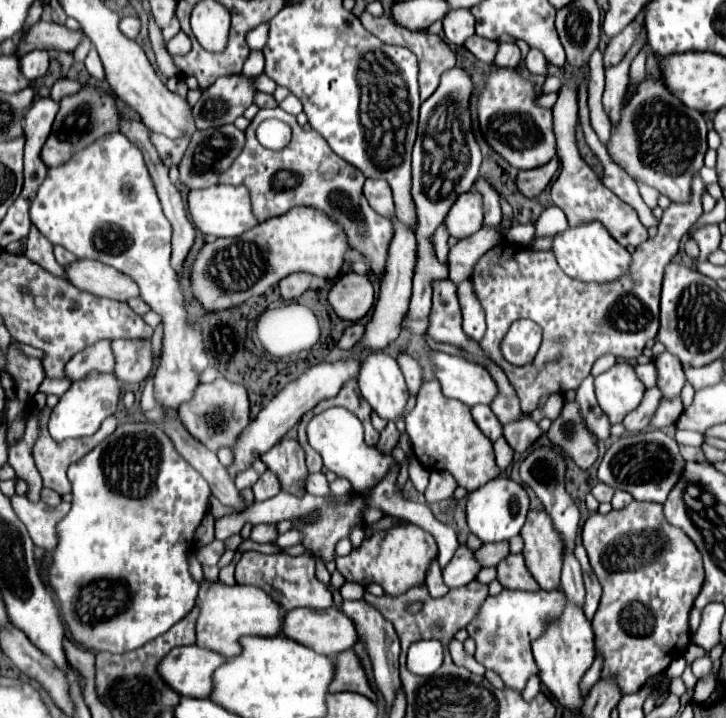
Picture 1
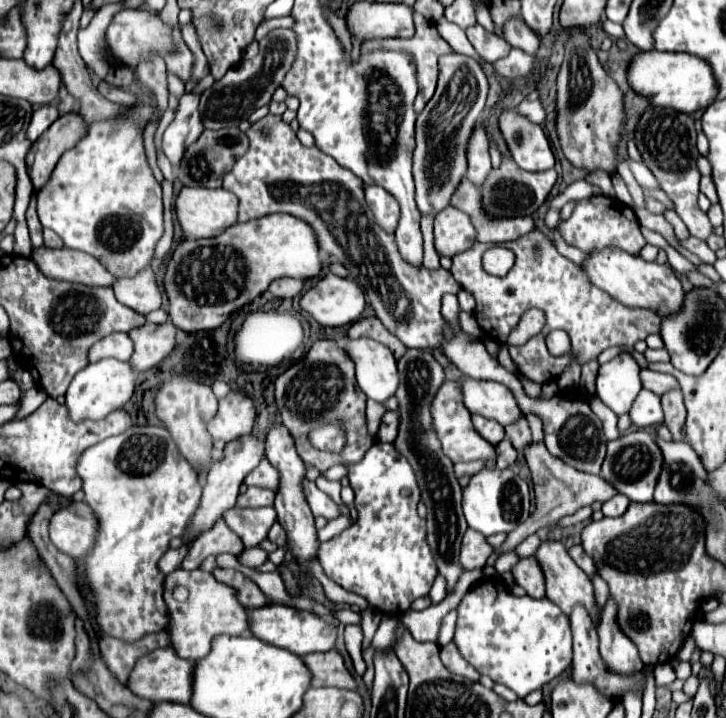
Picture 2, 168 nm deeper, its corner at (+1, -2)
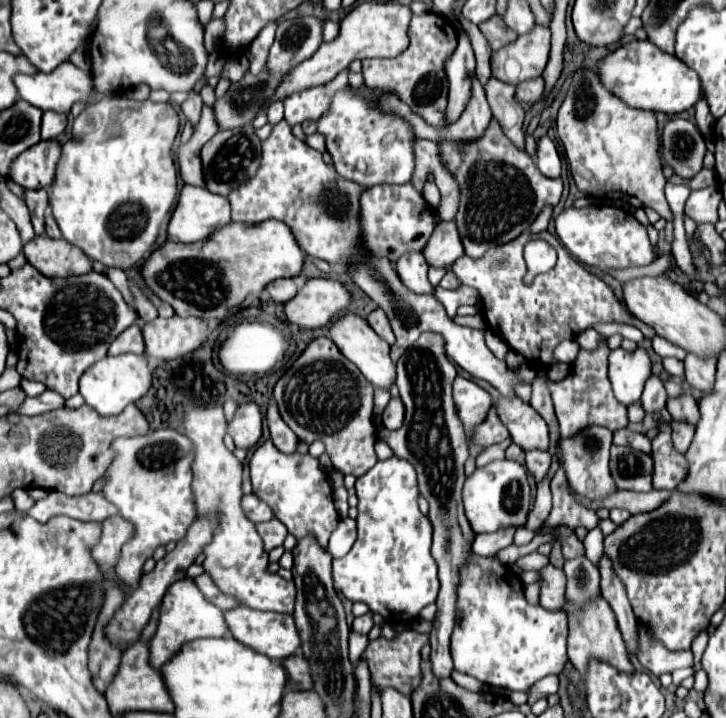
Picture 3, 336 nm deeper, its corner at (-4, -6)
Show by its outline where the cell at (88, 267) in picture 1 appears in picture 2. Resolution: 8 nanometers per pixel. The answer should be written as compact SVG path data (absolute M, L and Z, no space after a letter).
M47 248L33 250L31 260L37 262L39 270L53 280L67 280L79 282L89 286L113 286L115 276L105 270L105 266L79 250L71 248Z

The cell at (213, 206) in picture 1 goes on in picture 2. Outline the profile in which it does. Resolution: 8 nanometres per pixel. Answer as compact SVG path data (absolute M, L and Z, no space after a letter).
M183 186L177 200L175 200L175 216L179 226L183 228L183 234L187 240L197 240L197 238L215 238L219 236L227 226L237 222L237 198L235 194L217 188L189 188Z

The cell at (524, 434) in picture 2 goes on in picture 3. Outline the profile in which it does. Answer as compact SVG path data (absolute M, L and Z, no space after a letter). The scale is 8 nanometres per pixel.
M528 450L526 452L526 468L536 480L542 480L550 468L550 454L544 450Z

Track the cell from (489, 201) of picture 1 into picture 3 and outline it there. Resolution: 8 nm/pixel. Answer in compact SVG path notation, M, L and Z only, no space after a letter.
M476 80L476 86L472 86L472 102L468 102L468 110L460 116L460 122L456 122L452 126L438 126L436 128L436 126L426 124L402 100L398 100L398 96L388 96L386 100L394 112L406 116L408 122L412 122L414 134L418 138L426 138L426 140L432 140L436 144L438 142L440 144L444 144L444 142L452 142L452 144L474 142L474 140L484 136L484 132L492 120L492 110L488 106L486 92L478 80Z

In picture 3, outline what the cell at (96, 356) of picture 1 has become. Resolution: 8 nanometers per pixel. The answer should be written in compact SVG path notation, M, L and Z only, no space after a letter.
M130 326L128 330L124 330L124 334L120 334L120 338L116 338L116 342L112 342L108 350L110 356L142 354L142 352L144 352L144 340L142 340L138 326Z

